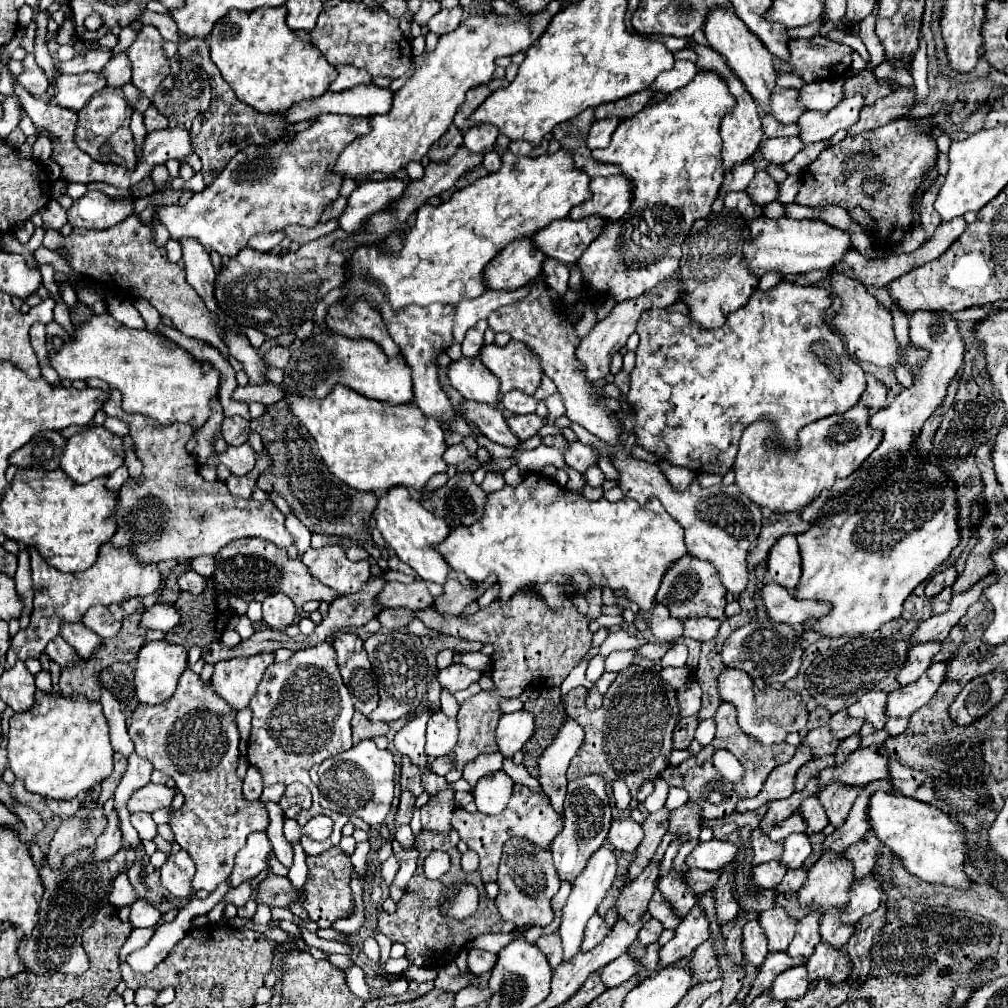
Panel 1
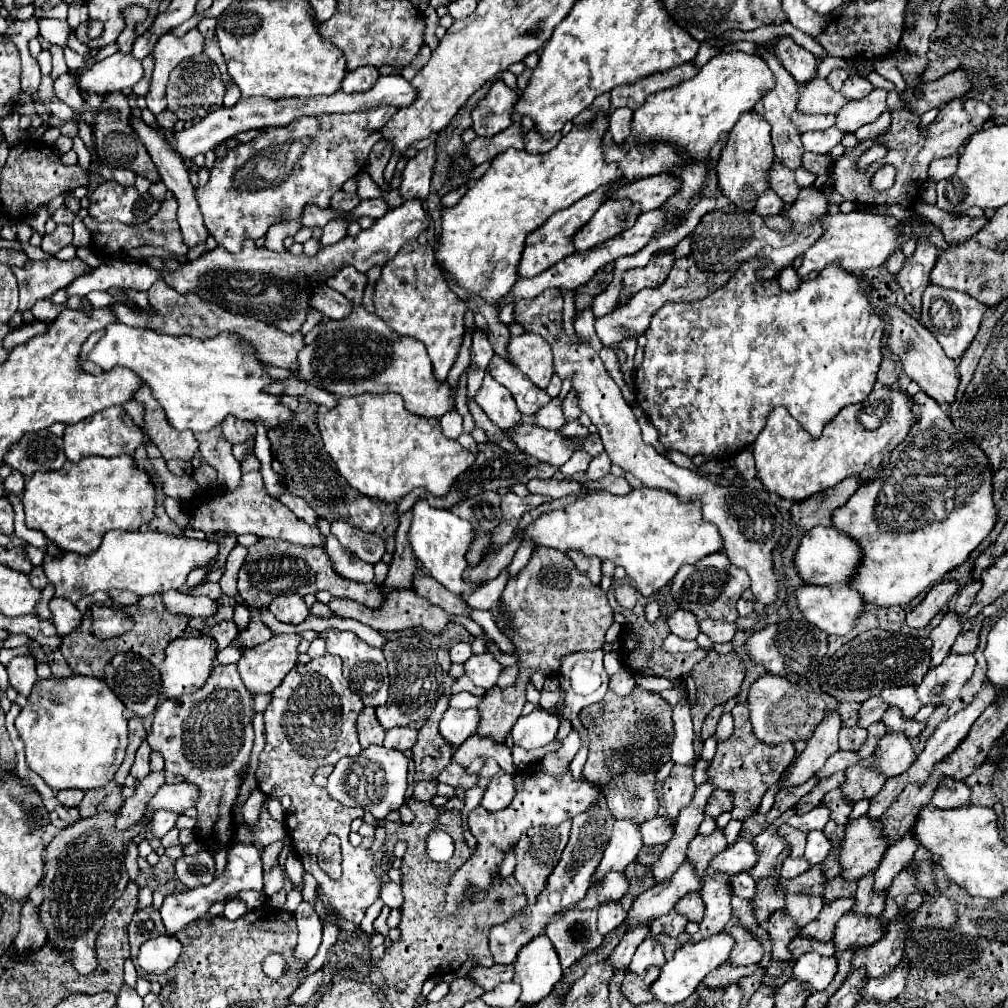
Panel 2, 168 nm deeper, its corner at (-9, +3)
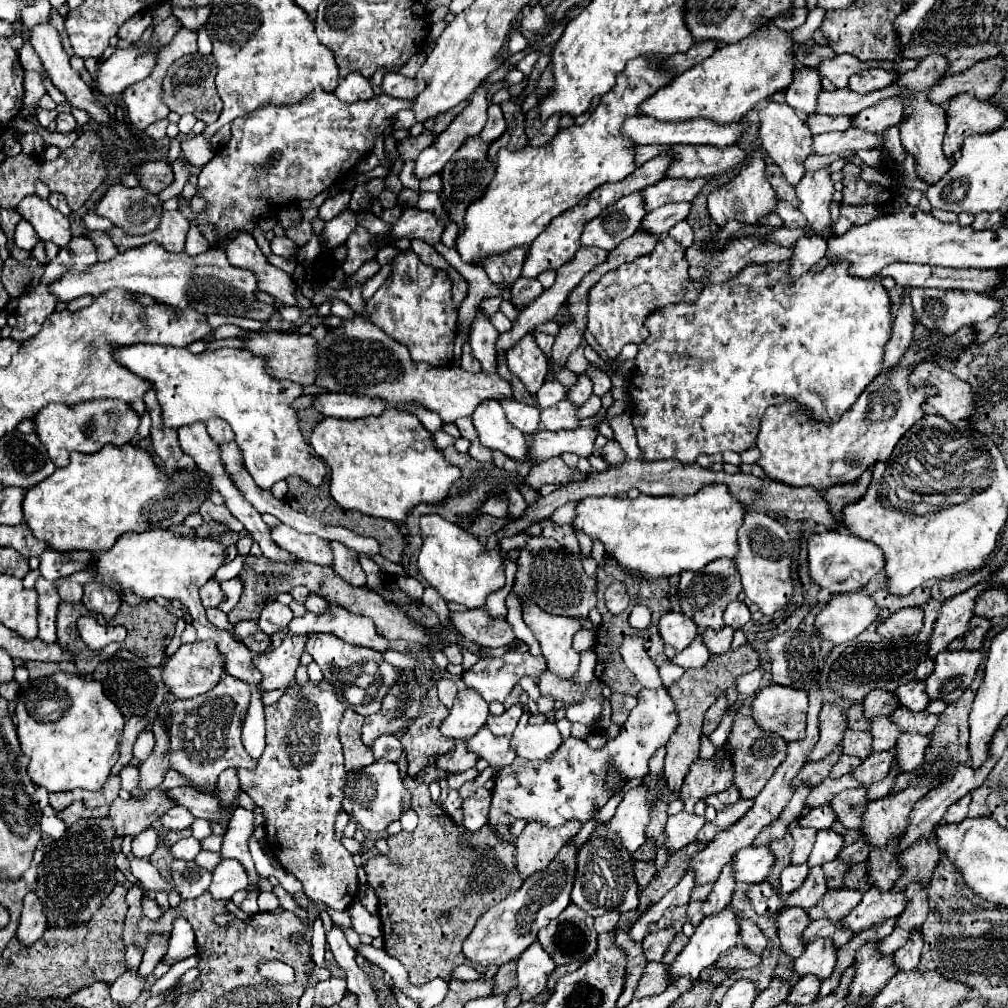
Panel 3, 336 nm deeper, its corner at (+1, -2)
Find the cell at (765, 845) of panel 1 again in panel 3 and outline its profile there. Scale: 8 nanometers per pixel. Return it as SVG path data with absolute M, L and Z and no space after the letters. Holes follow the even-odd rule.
M795 827L791 829L791 835L795 839L795 849L791 853L791 863L797 865L797 863L805 863L809 853L811 853L811 847L815 843L815 829L803 829L803 827Z

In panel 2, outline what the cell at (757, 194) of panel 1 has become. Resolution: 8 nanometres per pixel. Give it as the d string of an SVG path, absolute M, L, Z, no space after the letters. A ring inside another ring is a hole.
M775 160L773 168L771 168L769 182L771 182L771 190L777 192L783 198L785 204L795 202L795 198L797 198L797 194L801 190L797 186L797 182L795 182L795 174L787 166L783 166L779 160Z

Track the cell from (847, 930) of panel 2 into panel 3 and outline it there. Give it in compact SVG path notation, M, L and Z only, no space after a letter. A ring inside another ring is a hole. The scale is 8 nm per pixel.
M875 887L871 891L867 891L861 899L861 903L845 917L841 919L841 925L847 927L853 935L879 925L891 917L901 915L901 911L905 909L905 895L903 893L885 893L881 895Z

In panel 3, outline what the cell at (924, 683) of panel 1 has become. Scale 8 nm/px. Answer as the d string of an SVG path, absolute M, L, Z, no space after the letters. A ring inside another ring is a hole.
M941 651L935 657L935 669L925 679L925 691L931 701L943 699L953 703L969 687L975 677L975 671L983 659L981 651ZM953 681L953 689L943 693L943 685Z

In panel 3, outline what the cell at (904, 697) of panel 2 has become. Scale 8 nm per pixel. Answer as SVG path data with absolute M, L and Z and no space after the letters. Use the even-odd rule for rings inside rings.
M913 681L913 683L907 683L907 685L901 685L897 691L897 701L901 703L901 707L909 709L911 713L919 713L919 711L925 711L929 699L925 695L925 685L923 681Z

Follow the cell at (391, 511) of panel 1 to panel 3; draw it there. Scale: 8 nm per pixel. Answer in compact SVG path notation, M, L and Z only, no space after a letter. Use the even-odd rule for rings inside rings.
M439 515L421 517L421 551L417 557L417 567L427 585L437 589L437 593L449 603L463 603L469 609L483 607L485 597L505 585L505 573L501 567L503 555L499 549L485 551L485 547L469 535L463 527L449 523Z

